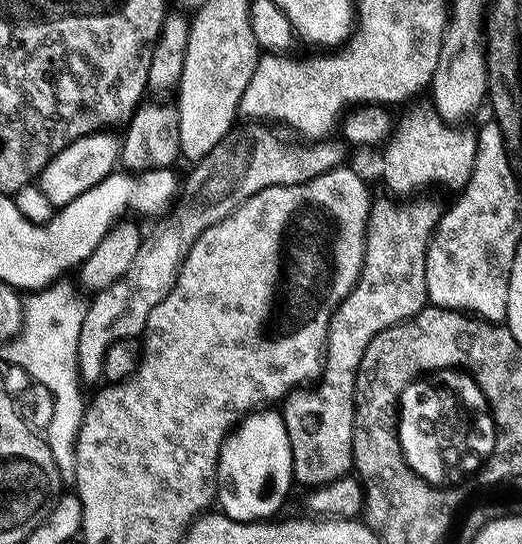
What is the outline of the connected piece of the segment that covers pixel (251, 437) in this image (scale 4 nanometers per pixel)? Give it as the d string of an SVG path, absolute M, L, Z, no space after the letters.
M276 411L250 414L224 442L216 487L219 508L232 521L247 525L271 522L292 493L296 472L290 435L283 416L272 412Z

